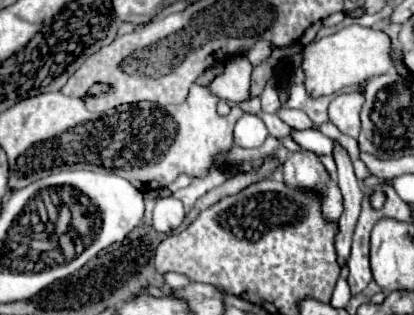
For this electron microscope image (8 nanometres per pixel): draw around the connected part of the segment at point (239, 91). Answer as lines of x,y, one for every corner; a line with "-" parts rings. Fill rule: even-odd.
234,58
226,64
226,70
214,78
210,90
228,102
244,102
250,100
250,72
252,72
252,64
248,62
248,58

